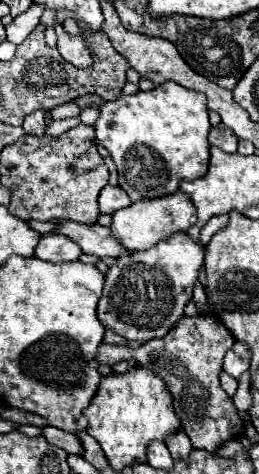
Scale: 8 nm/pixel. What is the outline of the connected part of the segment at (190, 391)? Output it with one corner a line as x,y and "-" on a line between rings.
206,313
196,317
182,317
176,327
172,327
164,337
142,343
138,349
130,349
126,345
108,345
102,343
96,351
96,361
100,365
114,365
118,361
136,359
138,365
152,369
156,375
164,379
172,397
176,415
182,421
182,429
190,437
196,449
206,449
216,453
216,449
242,433
242,421
238,419
238,411
232,399
222,391
218,375
222,371
222,359
226,351
234,345
232,333
224,327
218,315

